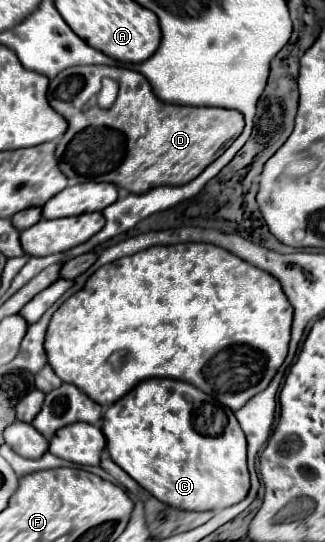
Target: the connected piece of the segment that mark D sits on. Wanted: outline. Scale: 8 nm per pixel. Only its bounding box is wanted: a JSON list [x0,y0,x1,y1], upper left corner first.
[48,67,244,193]

